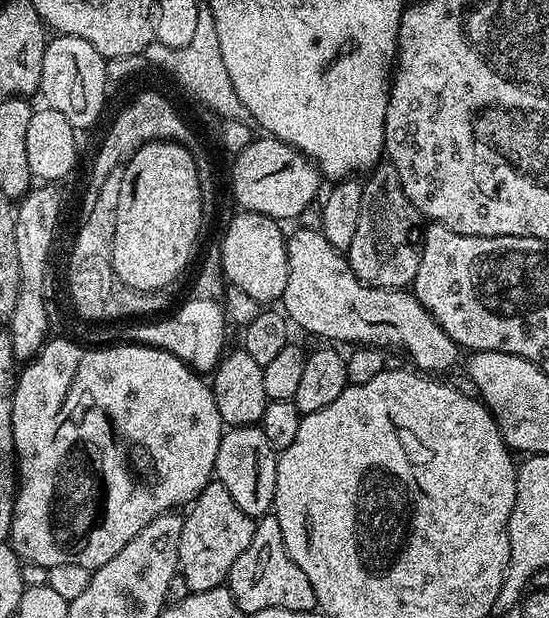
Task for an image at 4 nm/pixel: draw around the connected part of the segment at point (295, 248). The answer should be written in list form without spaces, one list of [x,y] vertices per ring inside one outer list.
[[[321,228],[298,229],[289,234],[286,237],[286,254],[288,287],[284,287],[280,305],[291,326],[299,325],[314,337],[327,337],[330,343],[354,341],[350,343],[383,351],[389,350],[391,345],[414,360],[415,370],[430,375],[442,375],[438,373],[457,363],[460,347],[414,298],[413,292],[363,285],[352,271],[343,250],[334,249],[332,243],[324,239]]]

